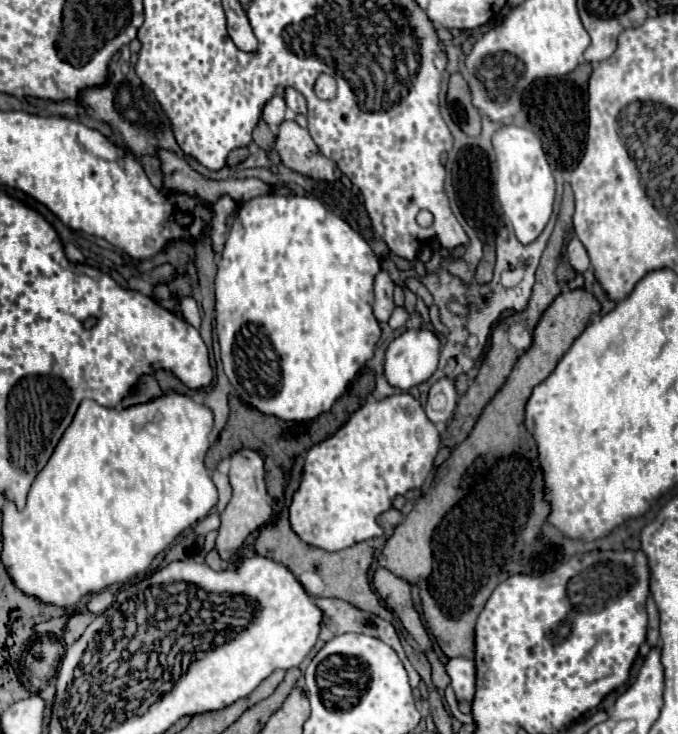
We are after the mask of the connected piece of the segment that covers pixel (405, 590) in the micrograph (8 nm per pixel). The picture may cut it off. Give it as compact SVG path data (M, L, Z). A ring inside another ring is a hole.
M376 567L374 585L380 591L380 595L386 599L388 607L400 617L406 631L416 639L420 649L426 653L426 657L428 657L428 661L432 665L432 681L434 681L434 685L440 691L446 689L446 685L450 685L450 677L446 673L444 663L440 663L434 647L432 647L430 635L428 635L428 631L426 631L426 627L424 627L424 623L420 619L420 613L414 609L412 585L406 579L390 573L384 567Z

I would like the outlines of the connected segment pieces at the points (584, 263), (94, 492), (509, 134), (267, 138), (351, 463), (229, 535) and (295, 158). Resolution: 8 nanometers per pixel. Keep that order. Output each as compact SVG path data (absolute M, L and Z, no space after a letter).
M572 237L572 241L568 243L568 259L570 259L570 265L578 271L578 273L584 273L588 267L590 267L590 257L588 257L588 251L586 247L582 245L582 241L578 237Z
M168 393L168 395L162 395L160 399L154 399L146 405L138 405L138 407L130 407L130 409L122 409L122 411L106 409L106 407L98 405L96 401L82 401L82 405L78 407L78 411L74 415L72 425L62 435L62 441L56 445L46 467L40 471L42 477L34 479L24 511L18 511L14 501L6 501L6 505L4 505L2 563L4 563L12 583L16 585L16 589L28 597L38 599L40 603L50 603L50 605L56 605L62 609L70 609L88 595L100 593L102 589L106 589L114 583L126 583L130 577L144 573L152 565L152 561L156 559L158 553L166 550L182 531L195 525L196 521L200 521L202 517L206 517L218 501L216 487L214 487L212 479L208 477L208 471L204 465L206 451L210 445L208 435L212 431L212 421L214 421L214 417L212 417L212 411L208 407L198 405L190 397L176 395L176 393Z
M516 125L500 127L492 137L492 145L498 159L498 201L512 221L518 241L522 245L530 245L544 231L554 209L556 181L550 171L546 153L540 139L532 131Z
M264 121L258 123L258 127L254 129L254 145L264 149L264 151L272 151L274 149L274 135L268 129L268 125Z
M369 395L365 402L356 413L352 413L344 427L340 427L332 437L314 445L308 451L304 477L290 505L292 529L300 535L302 541L326 551L342 551L360 541L380 537L382 529L378 527L376 517L392 509L392 503L398 495L406 495L414 487L422 487L422 483L432 471L434 457L440 449L436 425L426 417L422 403L414 395L390 395L380 403Z
M238 449L230 461L232 461L232 467L230 467L230 483L232 483L232 499L228 503L228 507L224 509L222 513L222 525L218 529L218 539L216 539L216 549L220 553L222 559L232 559L232 555L236 555L236 551L242 547L244 539L258 531L262 525L266 525L270 519L272 519L272 498L268 495L268 487L272 487L270 483L270 475L268 475L268 463L265 463L264 471L264 459L252 451L252 449Z
M284 121L280 125L276 149L288 169L306 177L336 181L342 175L338 165L322 155L308 129L300 127L296 121Z

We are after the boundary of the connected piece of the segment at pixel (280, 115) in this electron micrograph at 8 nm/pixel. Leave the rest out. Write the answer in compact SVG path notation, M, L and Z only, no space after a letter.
M272 97L272 99L268 101L268 105L264 107L262 119L264 119L268 125L280 125L280 123L286 119L286 101L284 101L282 97Z

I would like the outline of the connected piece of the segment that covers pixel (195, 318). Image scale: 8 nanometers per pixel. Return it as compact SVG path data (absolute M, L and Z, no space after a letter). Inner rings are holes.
M196 303L182 305L182 313L184 313L184 319L186 319L186 321L188 321L192 327L200 329L200 323L202 323L202 319L200 319L200 311L198 311L198 305L196 305Z

